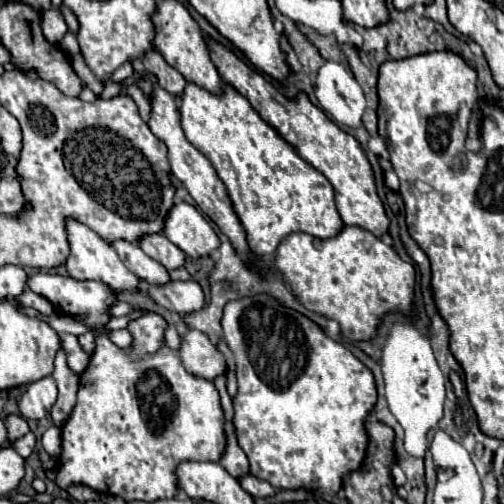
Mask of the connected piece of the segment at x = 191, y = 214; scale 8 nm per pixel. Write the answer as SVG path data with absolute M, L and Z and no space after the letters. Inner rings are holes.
M185 202L173 206L171 214L167 216L167 226L163 226L163 234L195 260L209 256L211 250L219 248L221 244L219 236L203 218L203 214Z

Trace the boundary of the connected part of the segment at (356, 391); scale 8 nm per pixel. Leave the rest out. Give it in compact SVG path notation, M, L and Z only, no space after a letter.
M253 296L229 302L223 314L223 338L237 364L237 394L233 398L233 424L241 450L247 454L251 474L277 490L333 490L339 492L343 476L359 470L367 458L367 432L363 420L375 408L377 390L373 374L343 344L329 338L301 312L281 306L271 296Z

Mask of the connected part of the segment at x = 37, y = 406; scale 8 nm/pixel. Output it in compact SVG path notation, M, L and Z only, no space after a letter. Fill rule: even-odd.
M53 376L33 382L27 392L19 398L19 410L25 418L45 418L57 400L57 382Z

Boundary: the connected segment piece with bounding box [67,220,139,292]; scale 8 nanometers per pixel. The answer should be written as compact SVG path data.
M67 220L67 234L69 234L67 238L71 244L71 254L67 258L67 272L71 278L103 282L103 284L111 286L113 290L127 290L127 292L139 290L139 278L131 270L127 270L127 266L123 264L119 254L113 250L113 246L103 242L91 228L87 228L79 222Z

